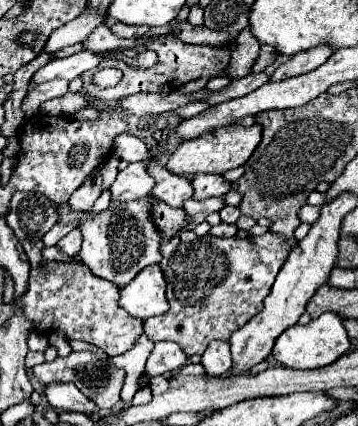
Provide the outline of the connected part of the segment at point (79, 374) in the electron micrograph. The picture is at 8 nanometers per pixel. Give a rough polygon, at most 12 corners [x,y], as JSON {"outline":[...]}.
{"outline":[[93,353],[31,367],[43,385],[71,383],[99,409],[121,397],[123,369]]}

